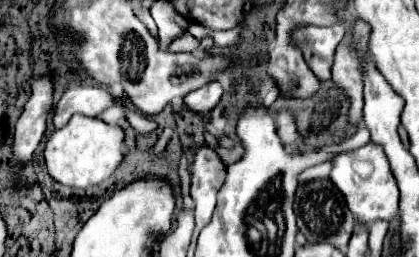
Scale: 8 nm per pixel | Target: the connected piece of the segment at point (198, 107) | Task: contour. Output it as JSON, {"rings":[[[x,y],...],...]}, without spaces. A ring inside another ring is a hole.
{"rings":[[[216,81],[216,83],[210,83],[210,85],[202,87],[202,89],[196,89],[194,93],[188,93],[188,95],[184,97],[184,105],[186,105],[190,111],[194,111],[194,113],[204,115],[204,113],[210,113],[210,111],[218,105],[222,93],[224,93],[224,91],[222,91],[220,83]]]}

